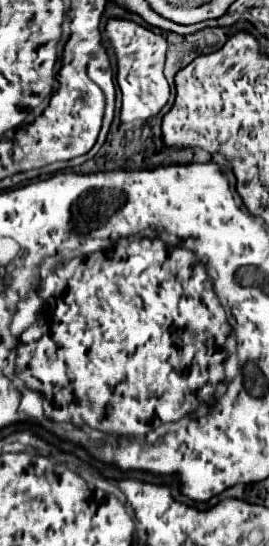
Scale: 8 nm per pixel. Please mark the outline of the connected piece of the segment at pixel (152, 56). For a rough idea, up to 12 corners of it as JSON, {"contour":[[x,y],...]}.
{"contour":[[108,21],[118,55],[122,123],[154,117],[170,99],[166,39]]}

